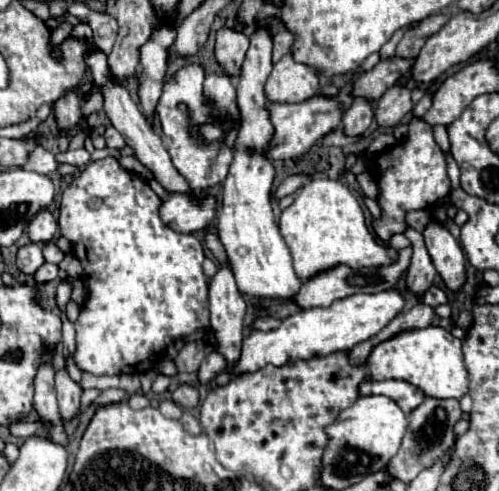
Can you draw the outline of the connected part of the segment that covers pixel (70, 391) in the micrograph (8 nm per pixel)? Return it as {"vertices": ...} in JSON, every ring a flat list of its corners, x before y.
{"vertices":[[59,370,55,374,55,386,57,386,57,400,59,400,59,412,65,420,75,418,79,410,79,400,81,400,81,386,75,384,67,370]]}

